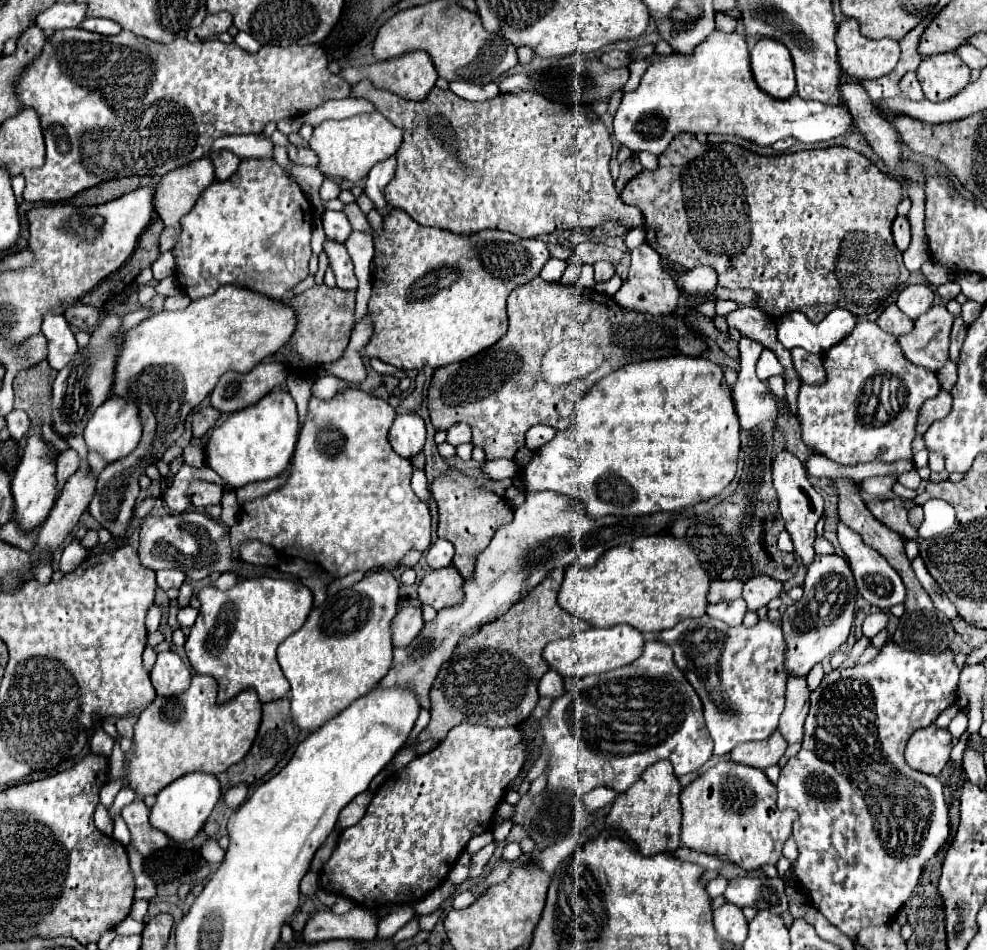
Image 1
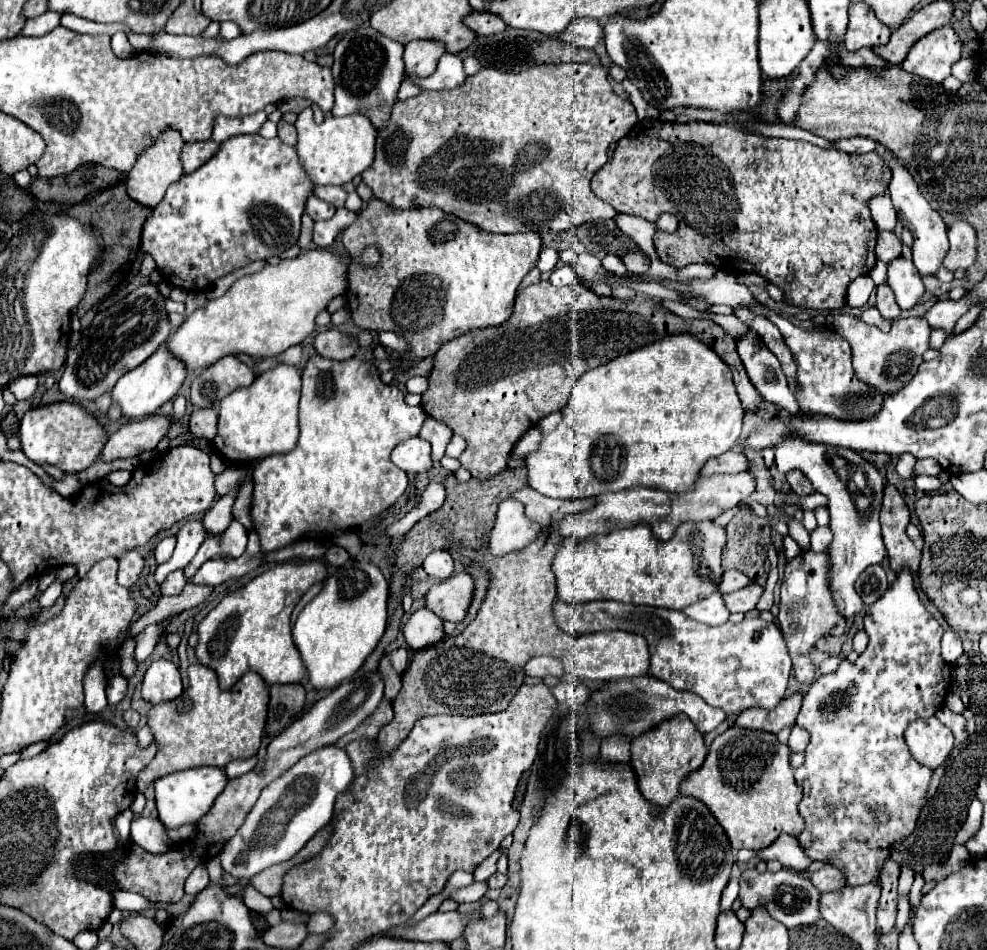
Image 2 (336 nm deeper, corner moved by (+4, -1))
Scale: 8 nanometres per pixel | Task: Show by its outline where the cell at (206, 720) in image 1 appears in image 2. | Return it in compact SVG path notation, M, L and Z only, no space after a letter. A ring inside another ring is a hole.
M198 662L190 664L188 666L188 688L184 690L184 694L180 694L174 700L162 702L162 704L154 704L148 710L148 726L154 734L158 752L154 760L138 774L136 790L144 792L152 782L172 772L180 772L180 770L188 770L196 766L226 768L226 764L230 764L232 760L246 760L246 758L256 756L260 748L264 724L266 724L266 708L268 708L268 686L256 672L246 672L246 676L242 676L238 684L234 684L234 688L220 690L214 670Z

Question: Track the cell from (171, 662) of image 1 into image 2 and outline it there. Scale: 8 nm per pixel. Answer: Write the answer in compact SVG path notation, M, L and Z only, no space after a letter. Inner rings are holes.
M156 660L144 674L142 698L150 704L172 700L182 694L180 670L170 660Z

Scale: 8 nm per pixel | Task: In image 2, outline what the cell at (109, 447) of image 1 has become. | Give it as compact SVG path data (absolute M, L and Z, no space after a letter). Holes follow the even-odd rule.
M162 346L144 364L124 374L116 382L112 390L112 404L118 404L122 410L122 416L128 420L140 420L140 418L154 416L162 408L162 404L166 404L178 394L184 378L186 378L186 368L182 368L182 364L174 360L174 356L170 356L166 346Z

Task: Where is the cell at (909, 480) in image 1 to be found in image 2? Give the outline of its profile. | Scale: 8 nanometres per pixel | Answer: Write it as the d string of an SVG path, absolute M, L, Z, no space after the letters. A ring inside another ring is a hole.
M900 456L898 464L896 464L896 472L902 480L912 480L914 478L914 456Z

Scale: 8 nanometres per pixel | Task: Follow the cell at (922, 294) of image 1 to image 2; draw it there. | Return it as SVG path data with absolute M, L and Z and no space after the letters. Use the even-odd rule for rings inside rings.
M898 258L888 264L888 286L894 290L896 302L902 310L916 306L926 290L912 260L906 258Z

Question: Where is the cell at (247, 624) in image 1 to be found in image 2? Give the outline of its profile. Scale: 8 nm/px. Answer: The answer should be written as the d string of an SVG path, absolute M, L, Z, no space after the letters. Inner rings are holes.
M306 562L306 564L274 564L260 576L252 578L246 586L240 590L224 596L216 608L212 608L206 618L198 624L198 646L196 646L196 658L200 664L212 668L218 672L218 682L222 690L230 690L246 672L258 672L268 686L272 684L296 684L306 676L306 668L302 664L302 658L298 656L298 650L294 648L292 636L290 636L290 616L298 600L306 594L306 590L314 582L322 582L326 578L326 568L320 562Z

